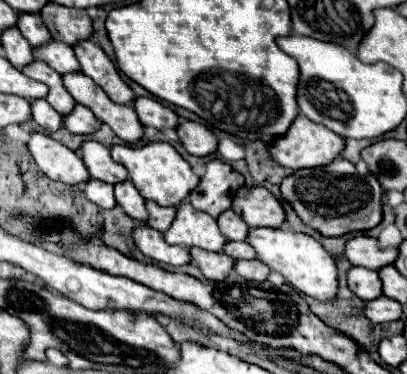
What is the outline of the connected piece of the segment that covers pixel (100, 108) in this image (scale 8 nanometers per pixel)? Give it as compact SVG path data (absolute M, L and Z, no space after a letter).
M64 74L64 86L70 92L70 96L90 108L94 116L108 124L118 138L122 138L128 144L138 144L144 136L144 126L136 118L136 112L132 106L116 104L108 98L108 94L92 82L92 78L84 74Z

